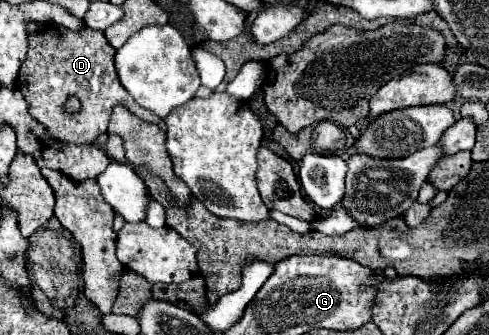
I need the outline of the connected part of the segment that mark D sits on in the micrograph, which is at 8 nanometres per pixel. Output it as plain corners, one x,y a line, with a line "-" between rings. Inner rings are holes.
46,23
28,39
30,39
28,57
20,67
16,87
22,91
28,103
28,113
34,119
38,119
46,127
50,137
54,137
56,141
72,143
72,145
94,143
94,139
100,133
106,133
110,113
116,105
126,107
142,121
156,123
156,125
162,121
158,115
140,107
130,97
130,93
122,87
114,67
116,49
106,41
102,31
94,31
86,27
76,33
62,25
-
72,95
80,99
82,109
76,115
66,115
64,103

